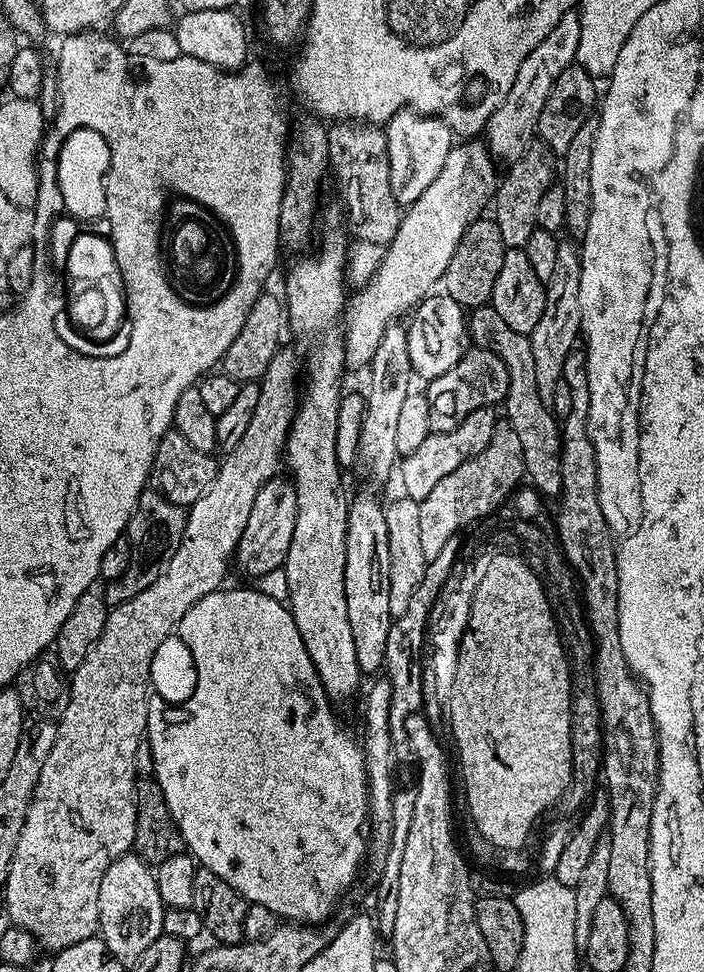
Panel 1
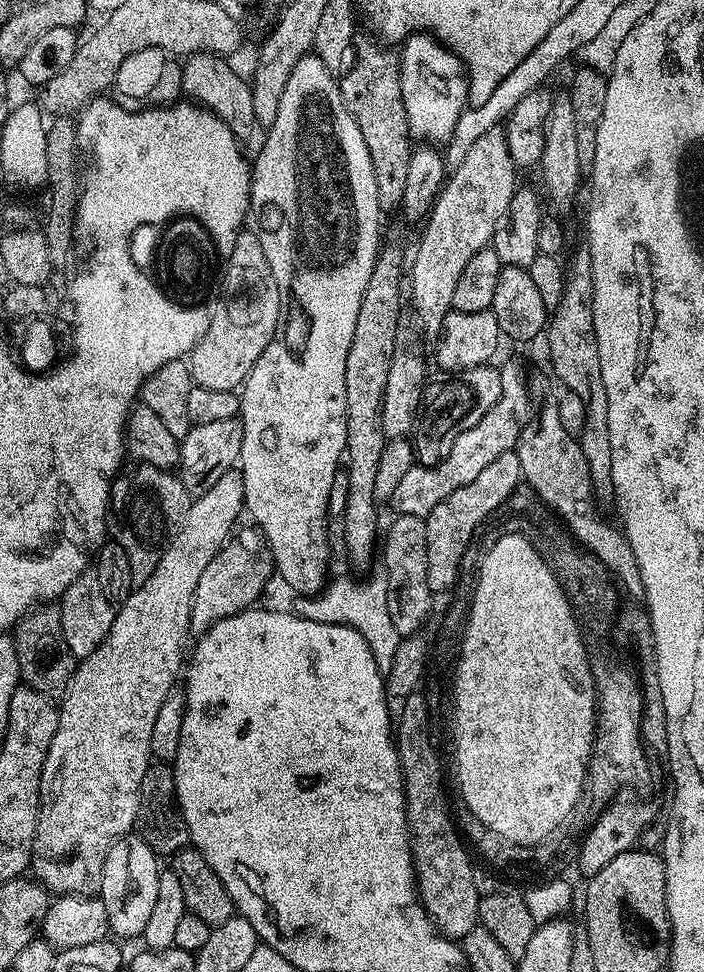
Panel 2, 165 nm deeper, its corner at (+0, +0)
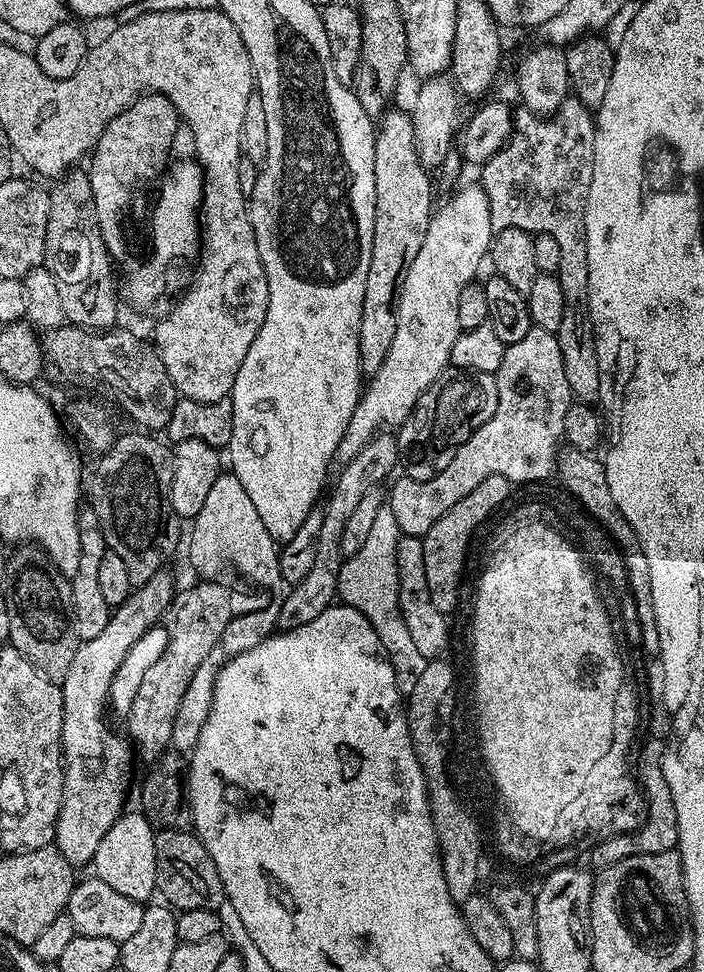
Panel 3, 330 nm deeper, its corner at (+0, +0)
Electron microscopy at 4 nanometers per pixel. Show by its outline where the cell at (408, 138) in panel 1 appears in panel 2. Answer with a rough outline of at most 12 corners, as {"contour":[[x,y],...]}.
{"contour":[[427,32],[399,53],[409,133],[447,142],[466,69]]}

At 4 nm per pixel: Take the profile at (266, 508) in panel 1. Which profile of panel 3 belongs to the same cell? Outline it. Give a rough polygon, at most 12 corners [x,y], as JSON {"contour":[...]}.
{"contour":[[224,582],[177,591],[168,641],[140,676],[128,732],[145,762],[229,622],[269,597]]}

